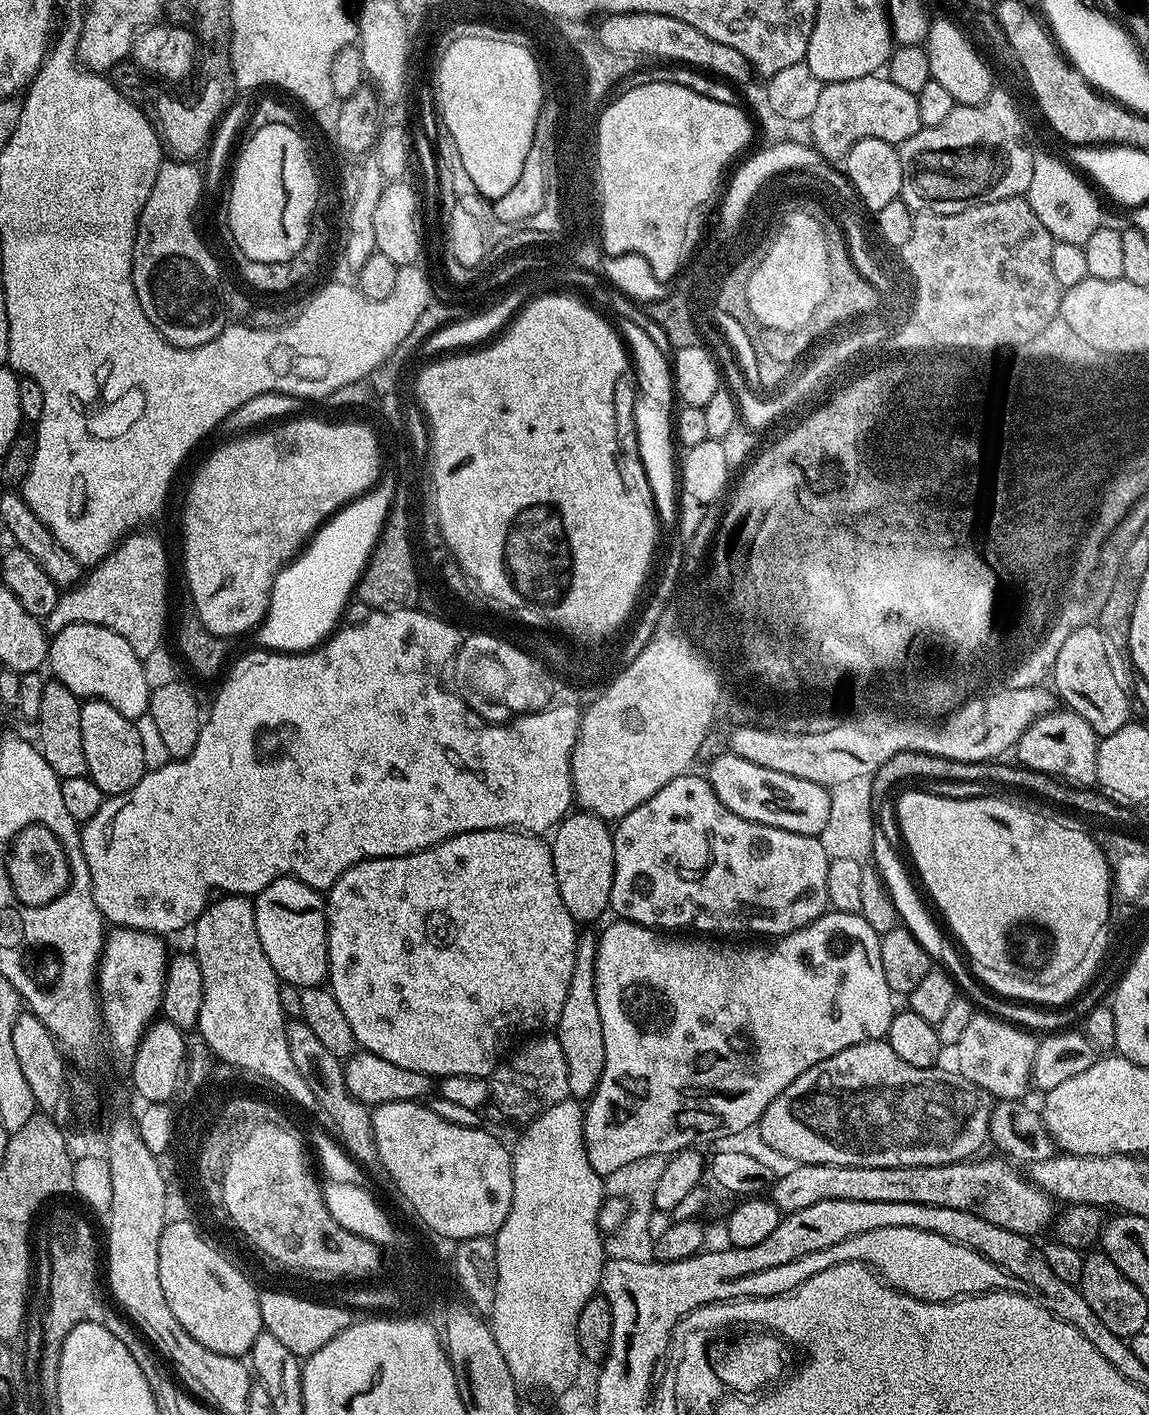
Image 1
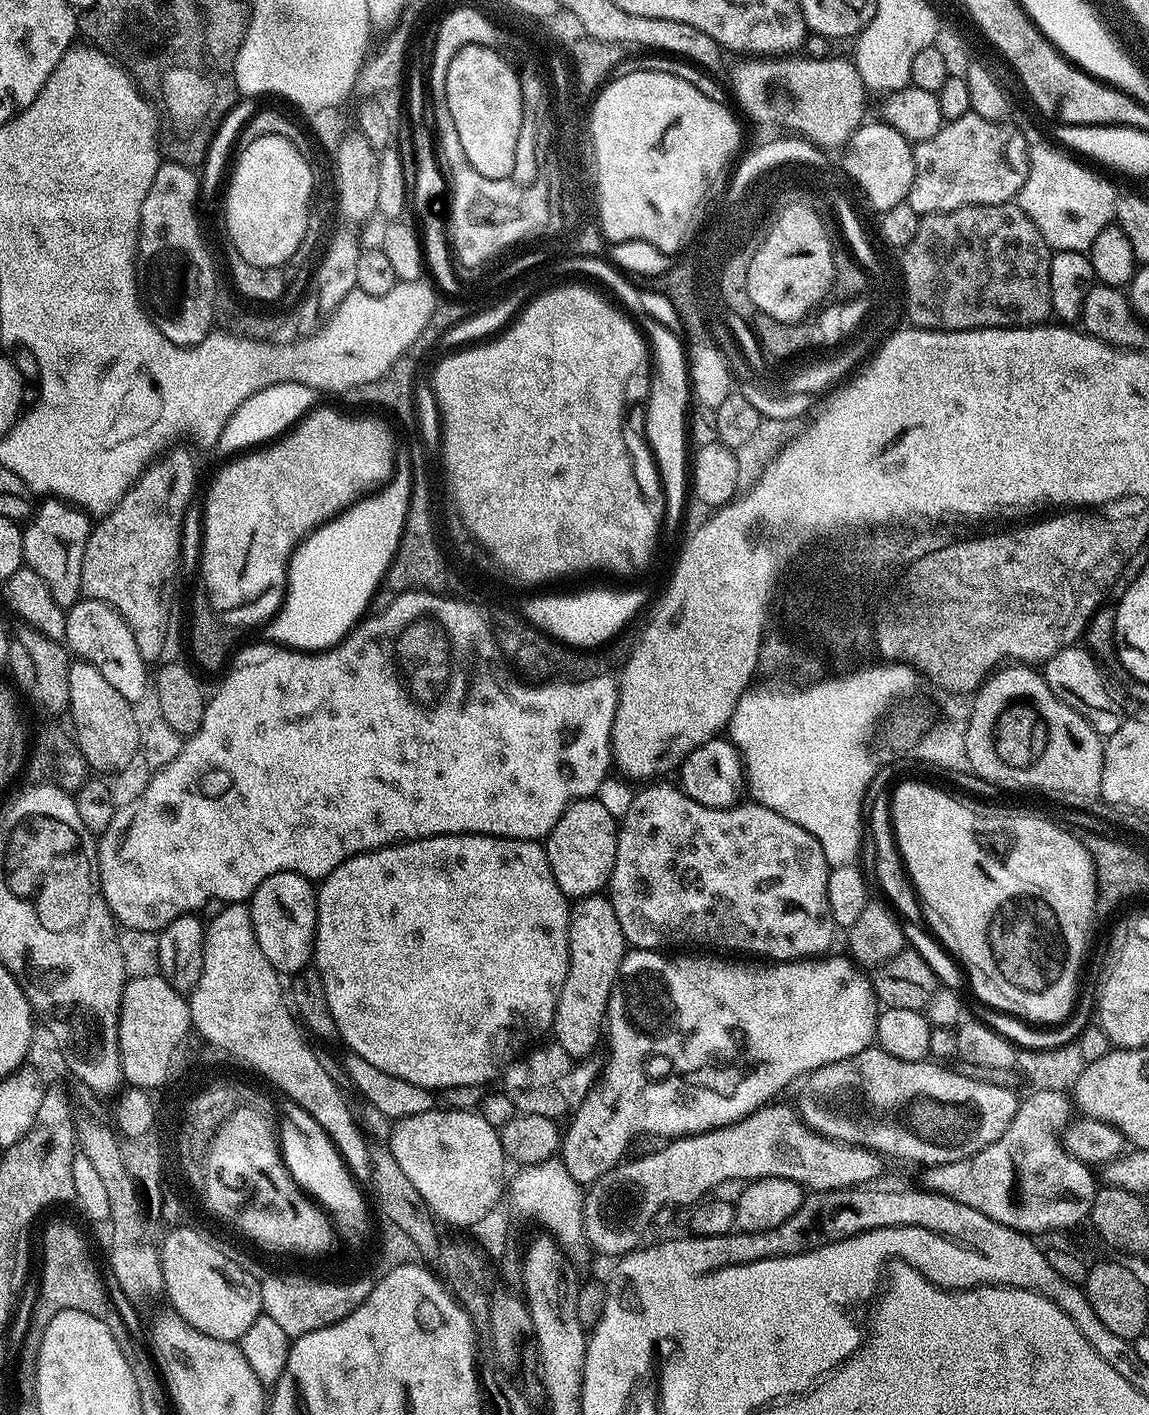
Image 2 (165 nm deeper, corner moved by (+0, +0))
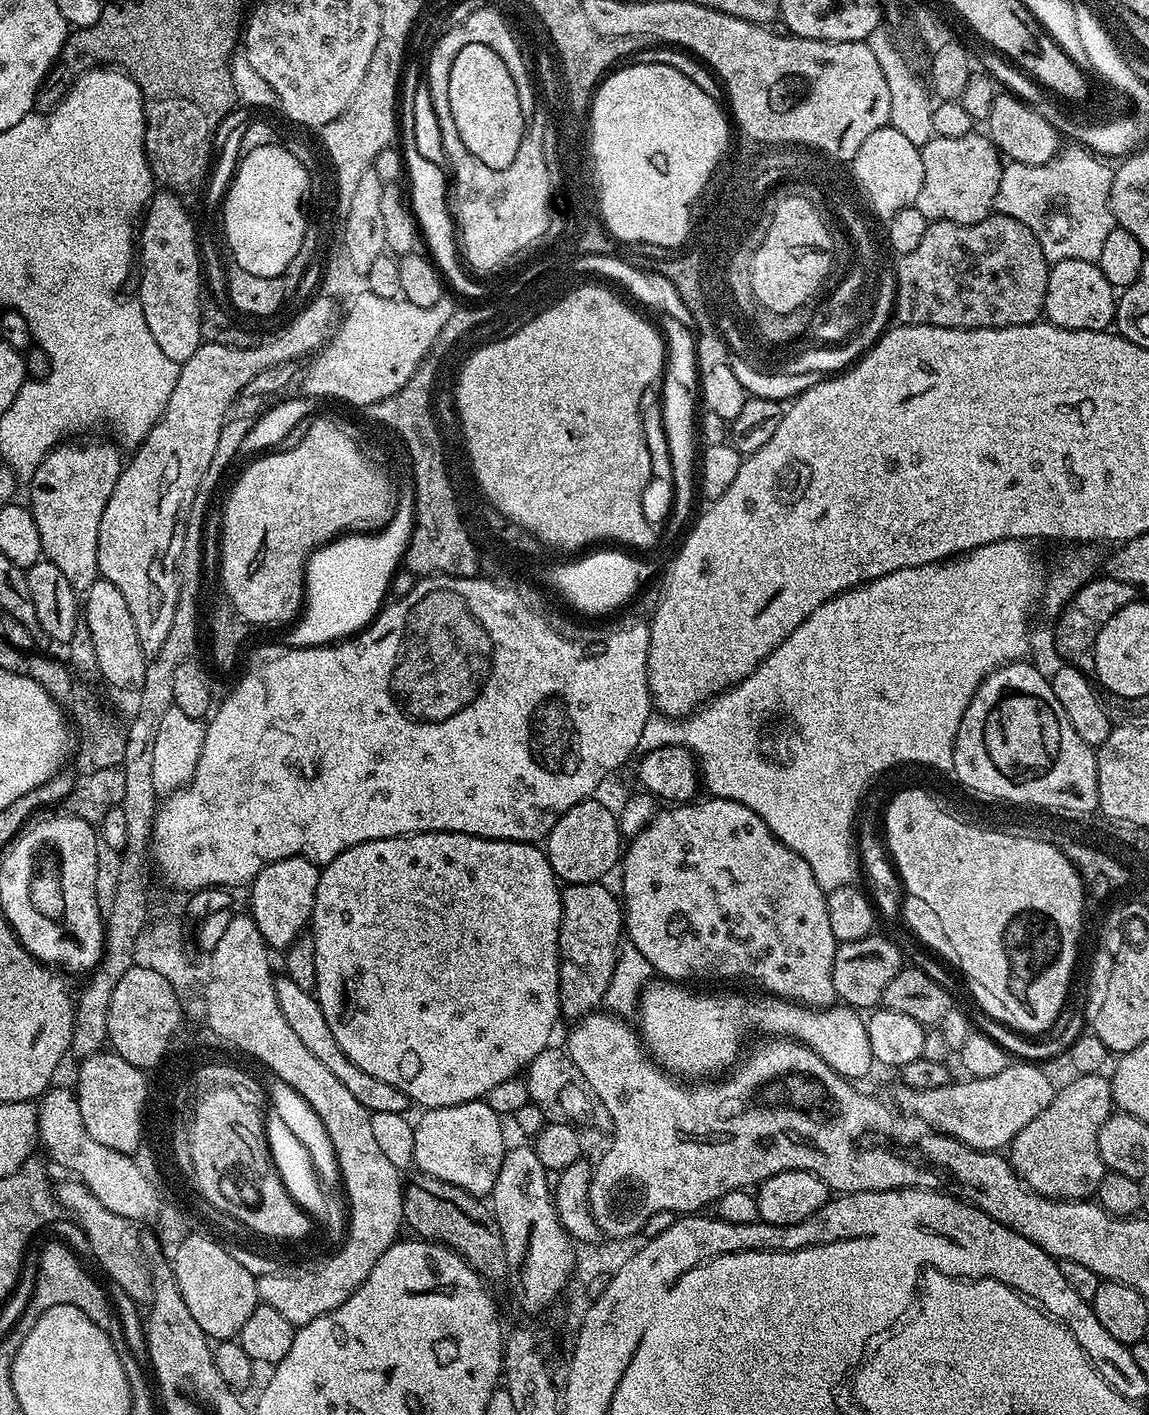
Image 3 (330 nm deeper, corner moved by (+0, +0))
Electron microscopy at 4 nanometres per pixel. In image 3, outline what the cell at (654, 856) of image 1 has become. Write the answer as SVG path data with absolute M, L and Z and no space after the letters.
M707 798L701 804L697 802L680 802L675 806L664 806L664 808L655 813L652 819L648 821L648 825L641 830L636 836L631 837L629 846L622 856L622 869L624 868L624 896L622 892L622 911L624 914L624 928L626 929L626 936L630 939L631 947L638 950L638 954L642 954L642 958L646 958L646 962L650 962L653 973L659 974L663 979L673 982L692 982L688 980L724 980L727 976L745 976L748 980L753 980L756 984L761 984L764 987L765 993L781 996L784 1000L793 1000L796 1004L802 1004L806 1008L827 1008L837 1003L838 997L834 990L834 978L832 971L834 970L834 954L836 953L838 942L834 938L834 930L830 930L830 914L828 913L828 897L824 889L818 886L818 882L814 878L814 870L810 870L810 866L806 862L806 858L802 858L794 850L790 850L790 846L786 846L778 839L770 830L770 826L766 826L764 819L758 815L754 810L750 810L750 806L742 806L733 800L721 800L719 798Z

